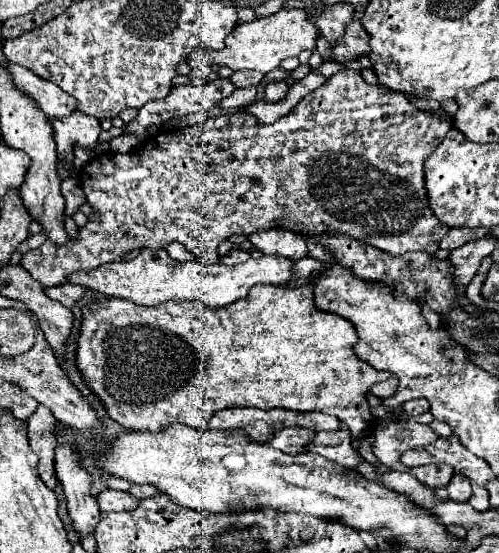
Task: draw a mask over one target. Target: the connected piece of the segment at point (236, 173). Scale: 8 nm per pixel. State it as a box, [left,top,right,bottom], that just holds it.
[21,69,451,287]

